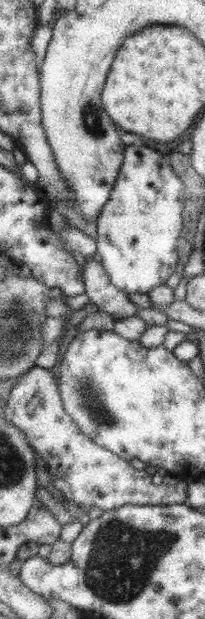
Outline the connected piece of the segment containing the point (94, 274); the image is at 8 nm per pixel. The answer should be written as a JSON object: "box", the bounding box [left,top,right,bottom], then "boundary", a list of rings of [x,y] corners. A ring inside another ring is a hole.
{"box":[82,256,138,319],"boundary":[[[85,256],[82,277],[84,294],[97,310],[110,315],[115,314],[121,319],[133,316],[135,310],[138,310],[127,293],[115,289],[110,284],[108,274],[101,266],[101,262],[96,262],[91,256]]]}

